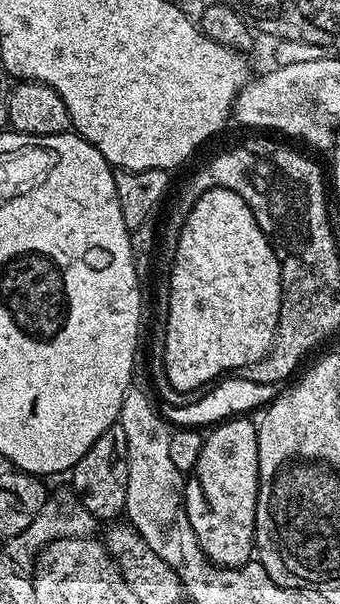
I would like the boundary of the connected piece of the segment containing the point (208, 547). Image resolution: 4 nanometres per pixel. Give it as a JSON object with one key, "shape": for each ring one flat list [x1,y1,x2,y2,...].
{"shape":[[237,415,221,423,215,423,205,433,200,458,190,478,194,480,187,479,184,484,188,522,200,542,202,553,210,559,211,564,216,564,219,568,238,568,247,563,254,552,258,493,258,425,253,419,251,421,248,419,250,418,245,415]]}

